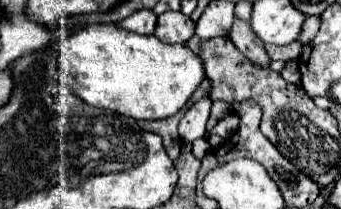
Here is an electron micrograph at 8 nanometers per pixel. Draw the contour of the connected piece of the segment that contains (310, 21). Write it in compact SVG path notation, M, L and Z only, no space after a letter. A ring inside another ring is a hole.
M315 16L315 18L307 18L305 24L303 24L303 34L299 36L297 42L301 42L301 44L311 42L311 40L315 38L317 30L319 30L319 16Z

